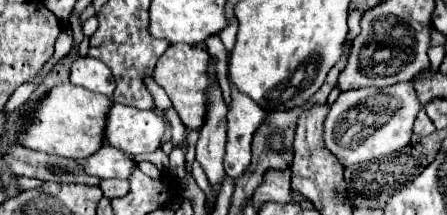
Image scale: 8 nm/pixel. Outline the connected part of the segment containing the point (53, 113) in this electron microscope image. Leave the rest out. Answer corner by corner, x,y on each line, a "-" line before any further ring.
70,82
58,84
50,88
30,110
28,114
18,116
20,130
16,134
18,142
30,150
56,154
64,158
86,158
94,154
104,140
104,124
108,108
112,106
110,98
104,98
102,94
94,94
86,88
78,88

